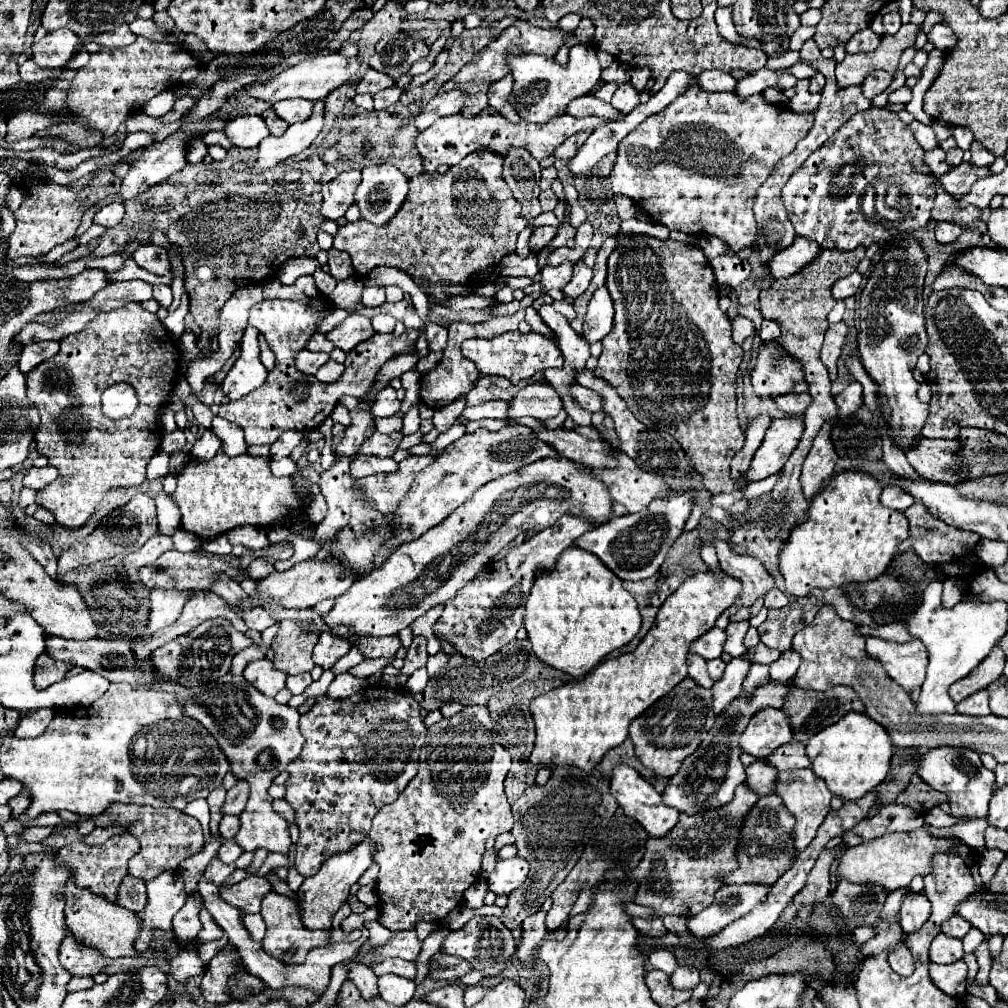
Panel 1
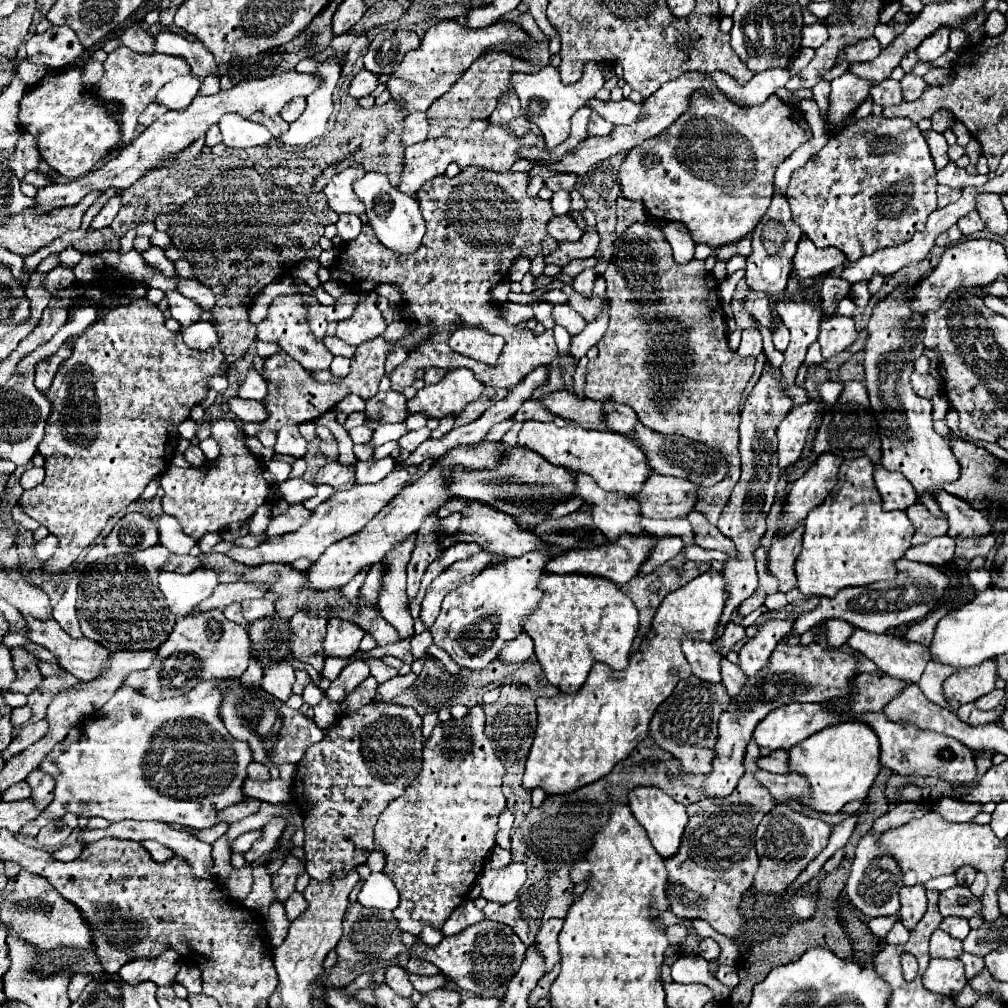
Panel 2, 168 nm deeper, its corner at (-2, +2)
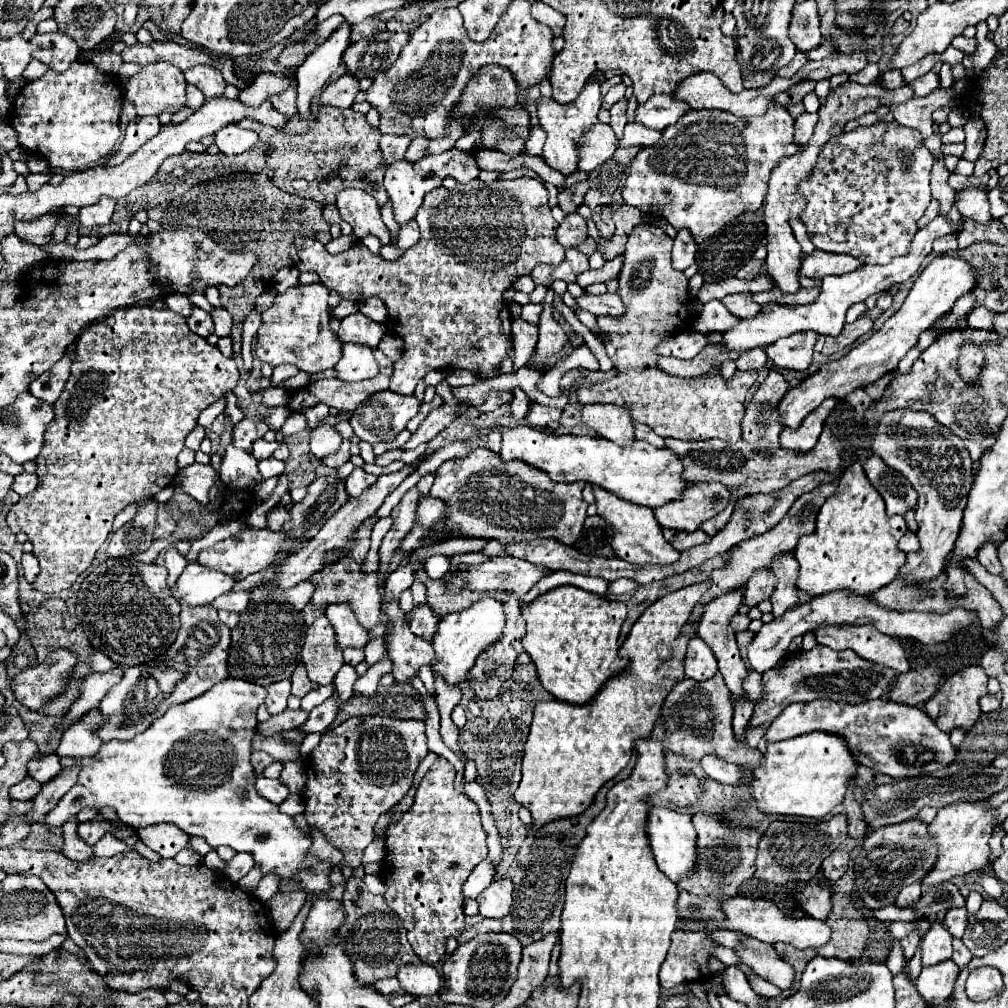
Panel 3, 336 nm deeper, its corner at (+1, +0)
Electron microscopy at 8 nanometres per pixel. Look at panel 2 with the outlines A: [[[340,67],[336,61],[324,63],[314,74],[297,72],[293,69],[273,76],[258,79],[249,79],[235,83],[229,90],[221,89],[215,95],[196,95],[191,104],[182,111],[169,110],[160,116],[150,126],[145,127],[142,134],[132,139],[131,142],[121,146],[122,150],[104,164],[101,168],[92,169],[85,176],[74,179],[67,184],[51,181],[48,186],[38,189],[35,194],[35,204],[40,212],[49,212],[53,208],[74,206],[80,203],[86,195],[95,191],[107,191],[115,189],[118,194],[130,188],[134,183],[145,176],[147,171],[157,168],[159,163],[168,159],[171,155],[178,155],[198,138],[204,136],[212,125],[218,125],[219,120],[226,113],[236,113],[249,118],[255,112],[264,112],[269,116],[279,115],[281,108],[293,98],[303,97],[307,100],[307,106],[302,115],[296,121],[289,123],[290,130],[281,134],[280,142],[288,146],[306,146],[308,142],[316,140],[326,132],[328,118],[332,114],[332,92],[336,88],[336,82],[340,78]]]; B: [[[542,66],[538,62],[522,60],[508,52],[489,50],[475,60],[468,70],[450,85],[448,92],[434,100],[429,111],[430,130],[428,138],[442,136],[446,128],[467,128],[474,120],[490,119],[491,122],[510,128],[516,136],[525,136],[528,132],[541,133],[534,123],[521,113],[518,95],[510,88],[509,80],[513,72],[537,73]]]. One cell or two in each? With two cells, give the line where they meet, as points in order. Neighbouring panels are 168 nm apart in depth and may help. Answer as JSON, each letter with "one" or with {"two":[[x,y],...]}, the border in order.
{"A":{"two":[[315,72],[321,77],[321,84],[305,97]]},"B":{"two":[[510,88],[497,99],[489,118]]}}

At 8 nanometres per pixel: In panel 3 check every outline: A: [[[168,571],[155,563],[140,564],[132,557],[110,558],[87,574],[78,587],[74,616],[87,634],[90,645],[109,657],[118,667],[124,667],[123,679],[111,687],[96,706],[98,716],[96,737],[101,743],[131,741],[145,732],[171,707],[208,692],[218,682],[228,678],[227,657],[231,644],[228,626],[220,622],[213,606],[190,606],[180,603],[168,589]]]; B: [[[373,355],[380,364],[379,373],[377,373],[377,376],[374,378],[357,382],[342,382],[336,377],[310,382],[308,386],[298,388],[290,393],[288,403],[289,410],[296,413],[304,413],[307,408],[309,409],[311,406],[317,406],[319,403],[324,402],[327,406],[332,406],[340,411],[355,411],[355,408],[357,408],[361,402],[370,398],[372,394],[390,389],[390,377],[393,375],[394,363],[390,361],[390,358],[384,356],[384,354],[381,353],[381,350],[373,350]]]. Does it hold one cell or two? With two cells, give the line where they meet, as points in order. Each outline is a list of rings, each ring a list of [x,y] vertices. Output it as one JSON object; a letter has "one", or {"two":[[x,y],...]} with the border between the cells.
{"A":{"two":[[180,603],[177,636],[166,652],[145,664],[133,665],[125,670]]},"B":"one"}

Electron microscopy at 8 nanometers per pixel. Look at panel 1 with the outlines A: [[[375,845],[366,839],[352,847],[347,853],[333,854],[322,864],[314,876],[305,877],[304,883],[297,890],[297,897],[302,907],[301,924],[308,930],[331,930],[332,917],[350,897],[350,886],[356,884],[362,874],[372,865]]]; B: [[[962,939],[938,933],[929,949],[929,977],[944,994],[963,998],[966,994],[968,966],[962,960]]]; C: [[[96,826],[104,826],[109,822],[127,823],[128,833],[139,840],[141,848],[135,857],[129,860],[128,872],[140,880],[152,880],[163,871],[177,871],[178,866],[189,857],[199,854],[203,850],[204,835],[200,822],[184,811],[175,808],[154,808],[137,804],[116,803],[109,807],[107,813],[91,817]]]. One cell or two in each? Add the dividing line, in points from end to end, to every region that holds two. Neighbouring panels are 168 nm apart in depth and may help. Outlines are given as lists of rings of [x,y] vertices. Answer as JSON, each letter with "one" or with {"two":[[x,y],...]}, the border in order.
{"A":"one","B":{"two":[[961,960],[957,959],[946,964],[931,963]]},"C":"one"}

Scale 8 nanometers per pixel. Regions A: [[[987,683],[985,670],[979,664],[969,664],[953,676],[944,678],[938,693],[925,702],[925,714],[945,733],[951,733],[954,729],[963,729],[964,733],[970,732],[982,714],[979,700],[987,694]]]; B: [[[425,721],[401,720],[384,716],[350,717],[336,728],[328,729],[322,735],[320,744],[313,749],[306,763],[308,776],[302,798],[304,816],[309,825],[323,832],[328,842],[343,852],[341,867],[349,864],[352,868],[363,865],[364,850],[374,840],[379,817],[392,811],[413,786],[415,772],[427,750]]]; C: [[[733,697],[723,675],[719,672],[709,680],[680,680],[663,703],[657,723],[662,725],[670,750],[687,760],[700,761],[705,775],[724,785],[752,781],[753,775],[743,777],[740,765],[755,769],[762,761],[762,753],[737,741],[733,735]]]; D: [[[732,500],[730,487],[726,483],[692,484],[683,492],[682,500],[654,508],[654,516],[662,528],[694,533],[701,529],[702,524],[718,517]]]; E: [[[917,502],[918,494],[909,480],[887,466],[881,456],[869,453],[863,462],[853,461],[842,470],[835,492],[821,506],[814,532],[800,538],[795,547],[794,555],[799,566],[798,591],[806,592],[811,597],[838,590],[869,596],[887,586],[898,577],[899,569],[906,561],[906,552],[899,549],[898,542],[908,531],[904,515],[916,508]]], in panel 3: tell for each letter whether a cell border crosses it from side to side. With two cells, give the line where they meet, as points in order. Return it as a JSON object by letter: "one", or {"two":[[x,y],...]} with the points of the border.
{"A":"one","B":"one","C":{"two":[[700,761],[708,753],[713,753],[726,761],[739,765]]},"D":"one","E":{"two":[[863,462],[863,473],[882,498],[886,513],[890,516],[903,515]]}}

